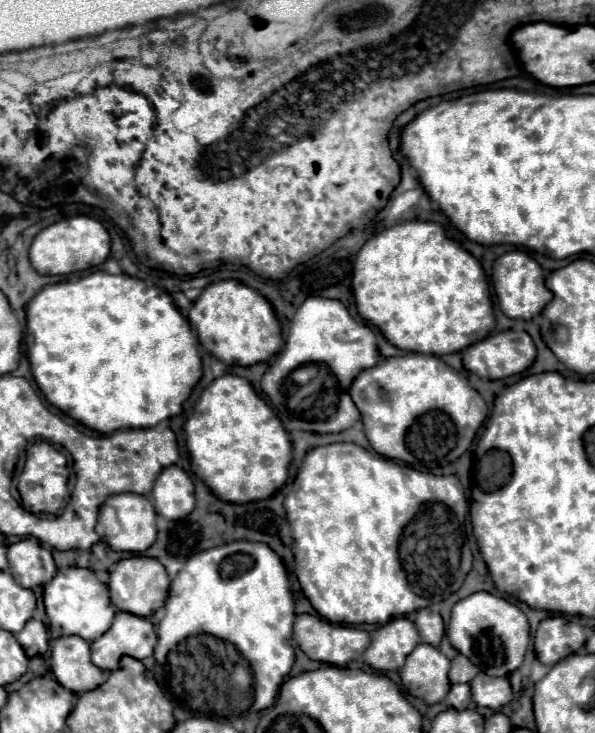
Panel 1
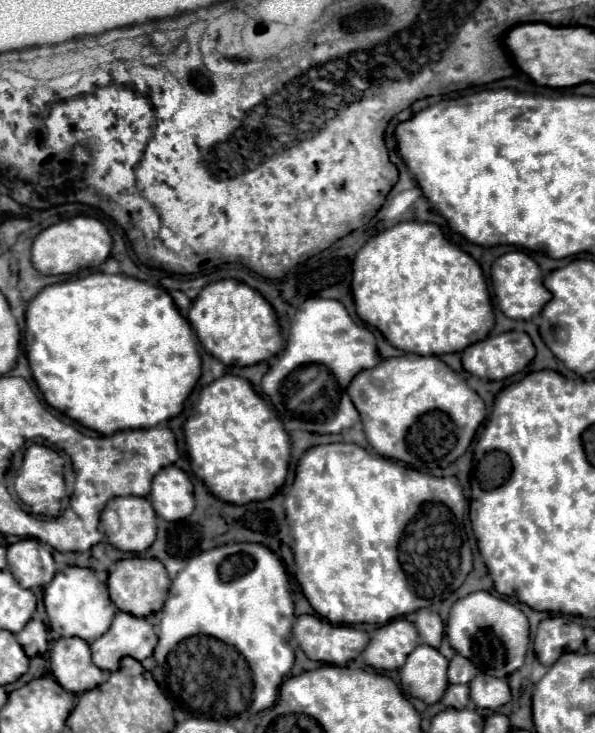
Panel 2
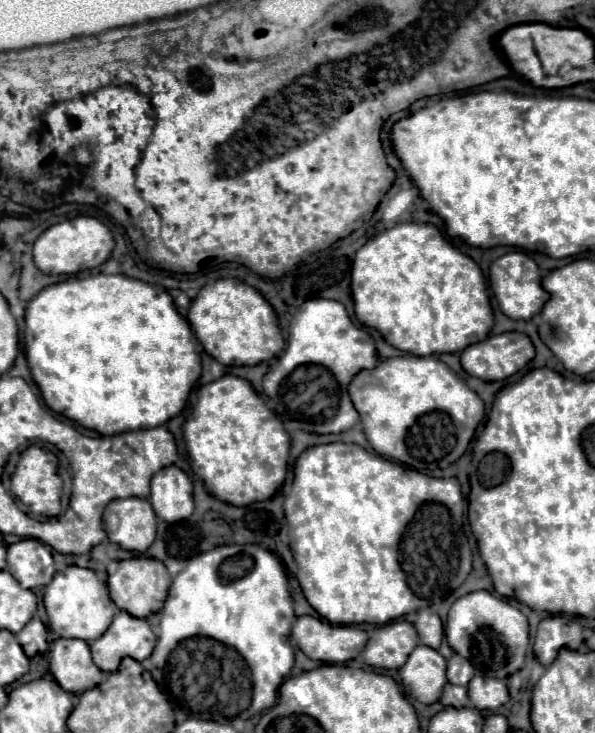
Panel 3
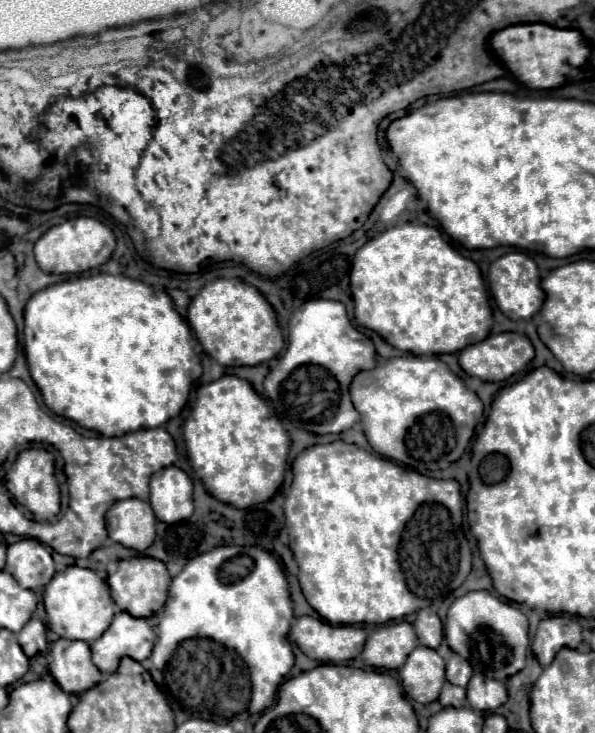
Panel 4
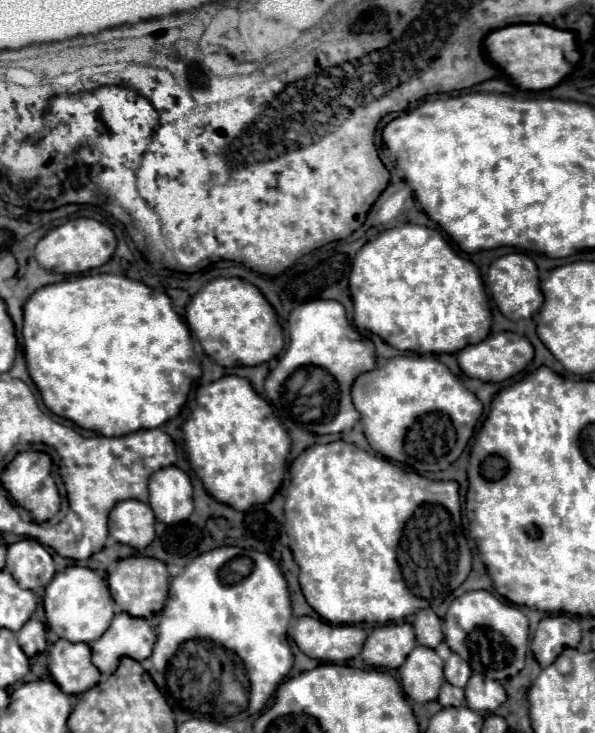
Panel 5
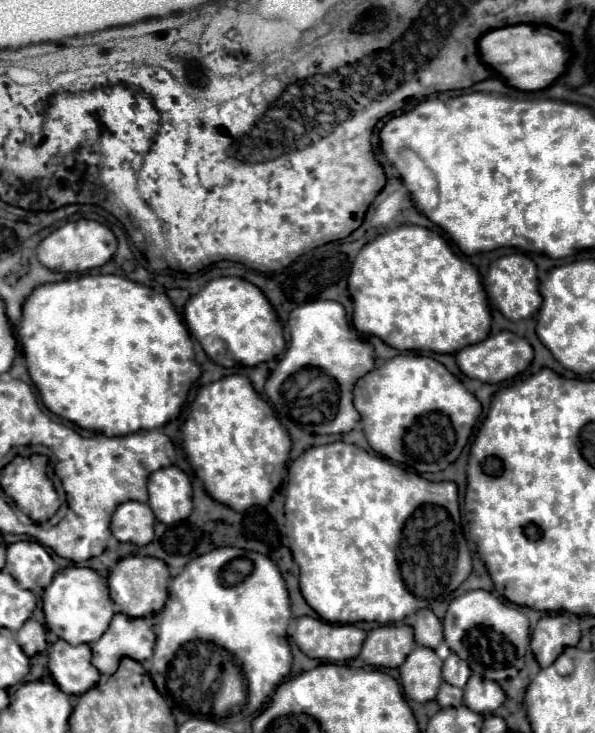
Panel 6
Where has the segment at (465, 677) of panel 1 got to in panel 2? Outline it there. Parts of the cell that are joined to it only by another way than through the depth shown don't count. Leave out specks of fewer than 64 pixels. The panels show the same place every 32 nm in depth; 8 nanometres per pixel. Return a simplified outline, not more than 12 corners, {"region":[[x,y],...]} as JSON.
{"region":[[456,654],[448,668],[450,684],[468,684],[478,668]]}

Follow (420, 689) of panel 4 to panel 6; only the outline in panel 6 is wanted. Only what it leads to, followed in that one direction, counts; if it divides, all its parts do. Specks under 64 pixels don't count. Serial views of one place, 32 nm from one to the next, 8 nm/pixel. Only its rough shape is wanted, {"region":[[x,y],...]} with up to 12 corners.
{"region":[[414,648],[400,666],[404,694],[436,698],[442,660],[432,648]]}

